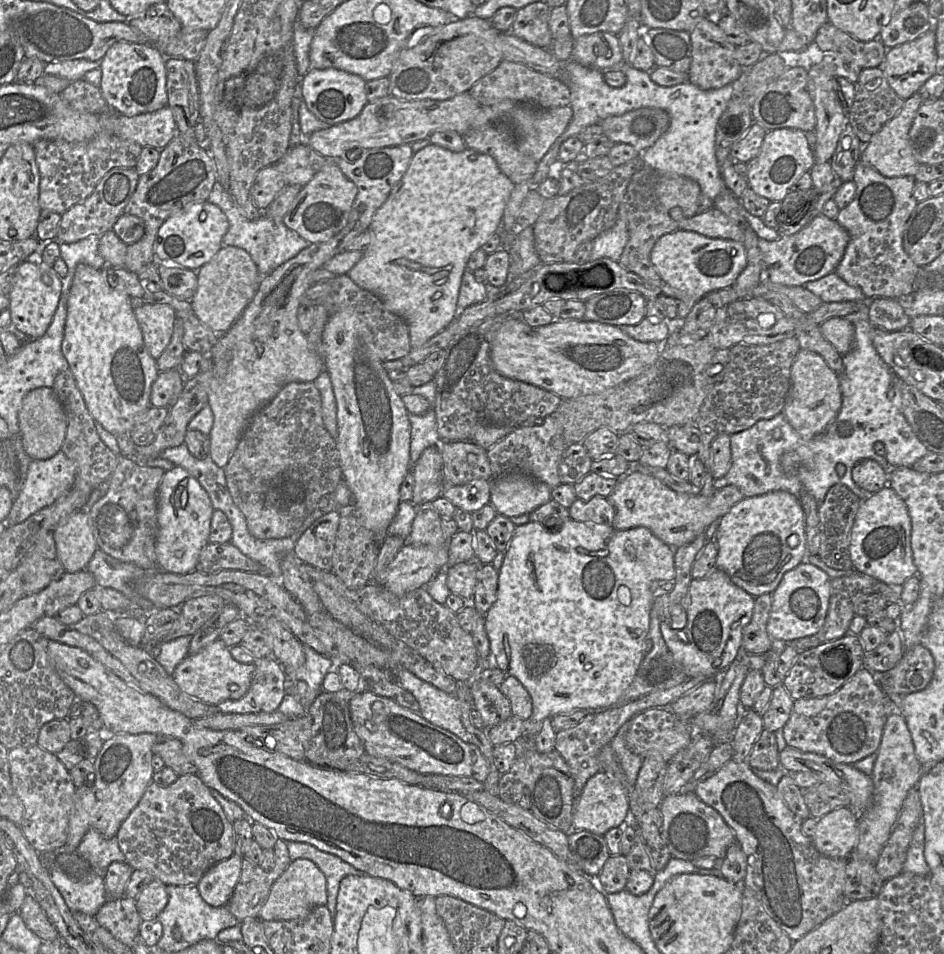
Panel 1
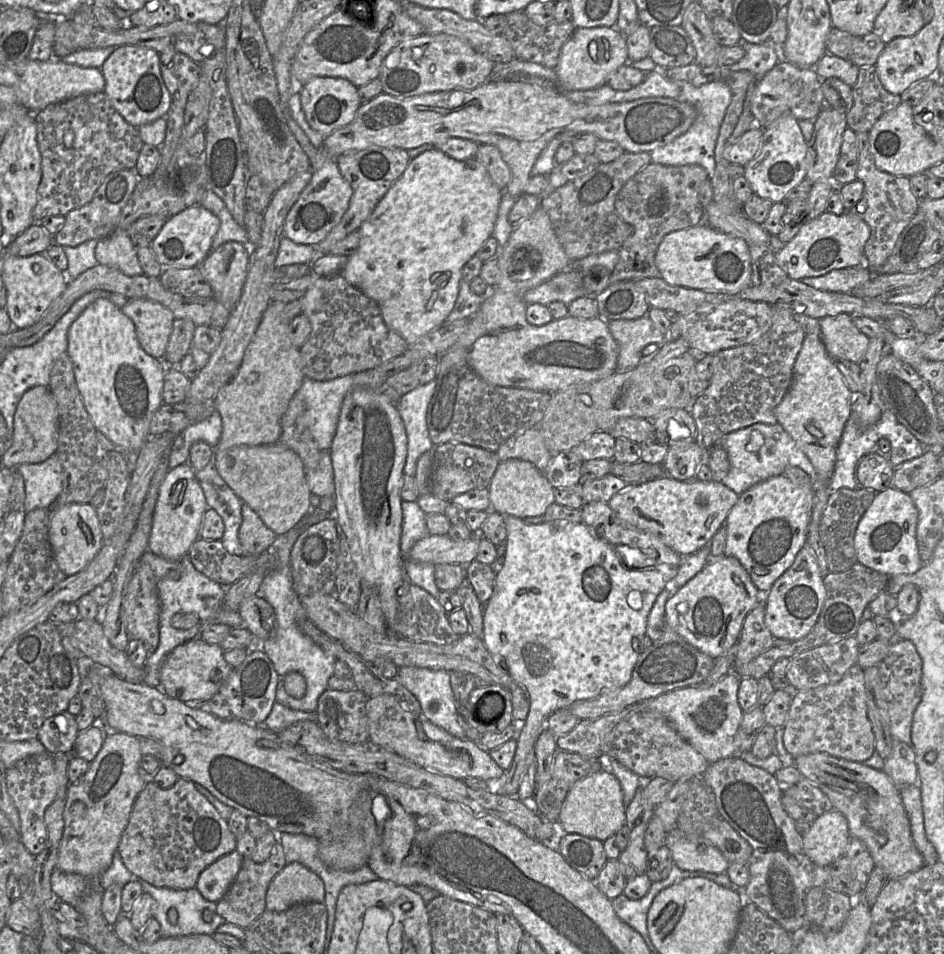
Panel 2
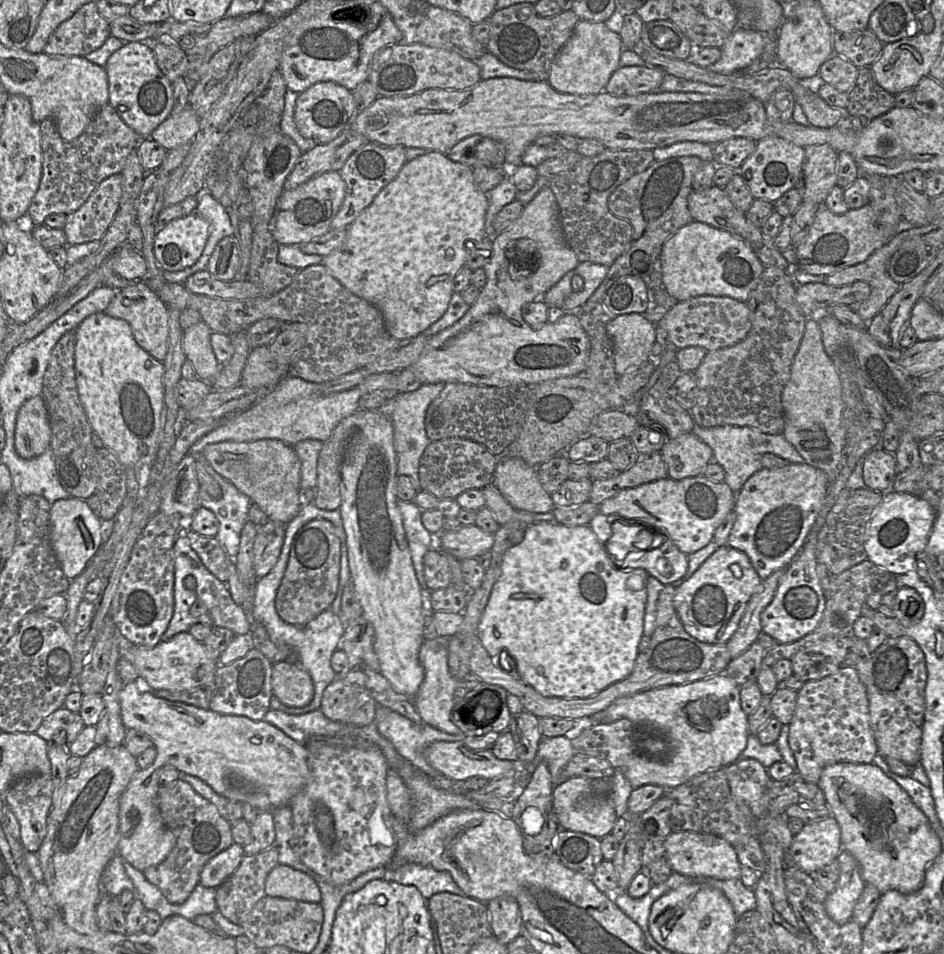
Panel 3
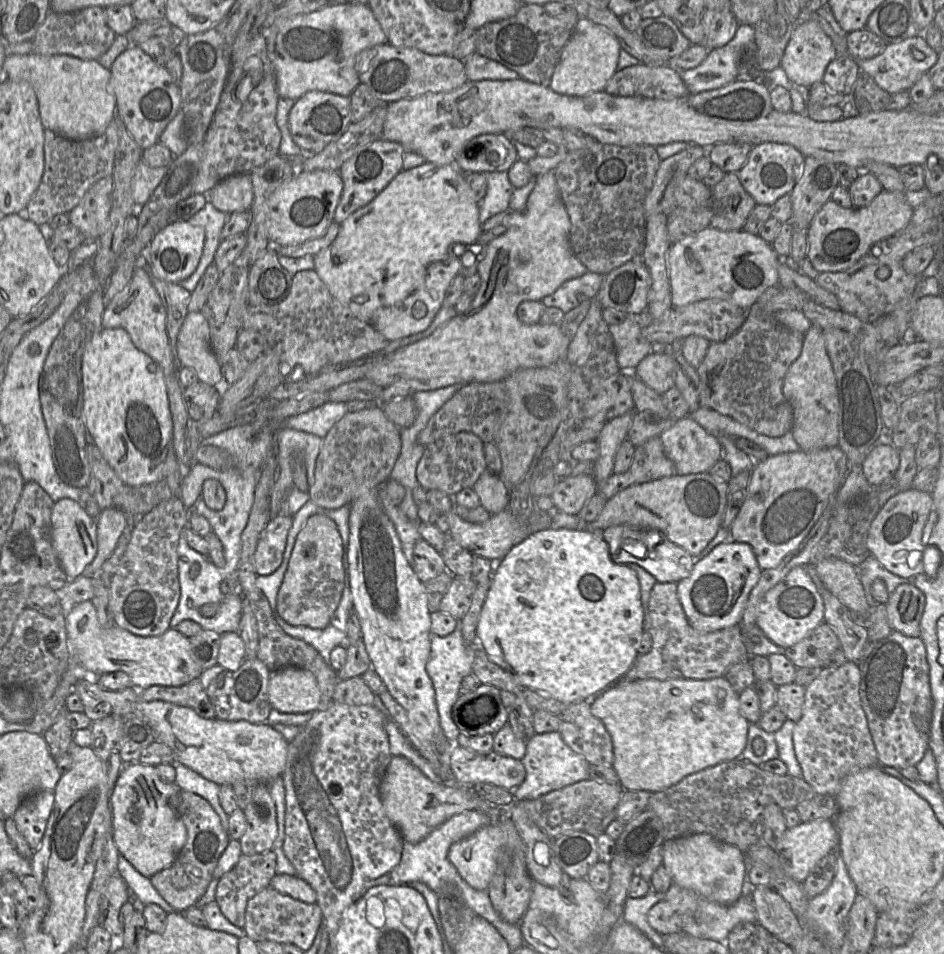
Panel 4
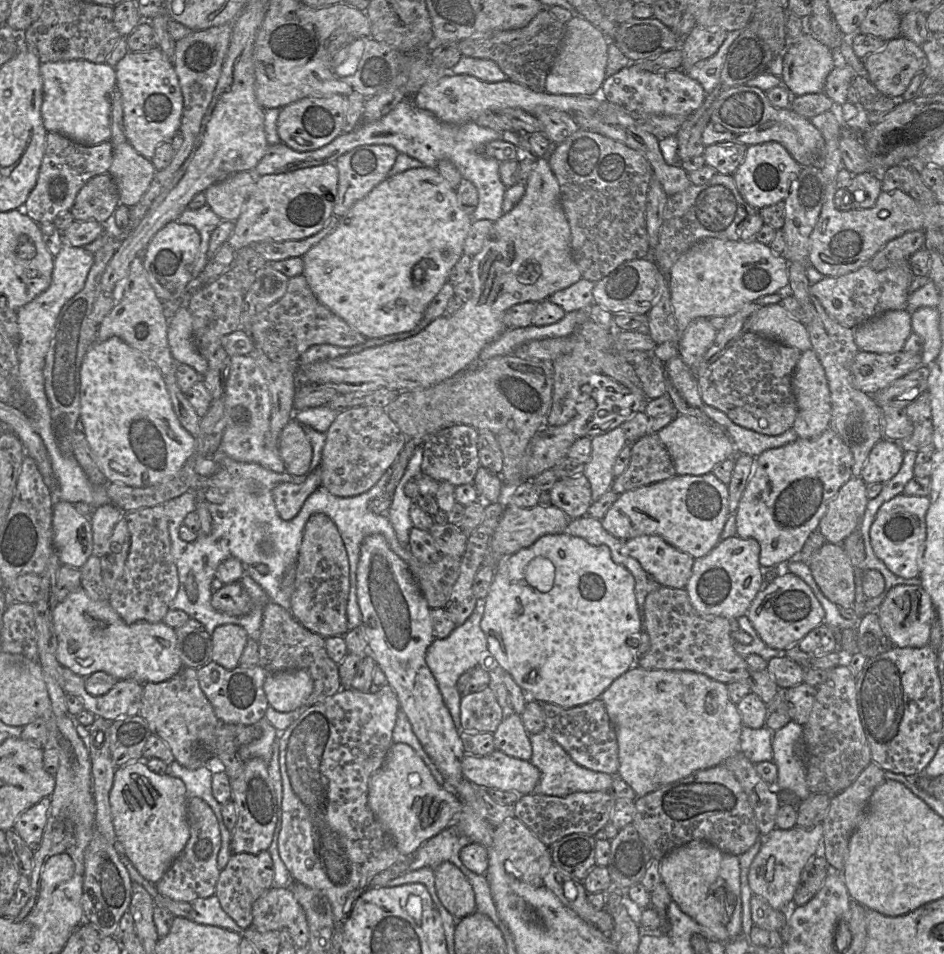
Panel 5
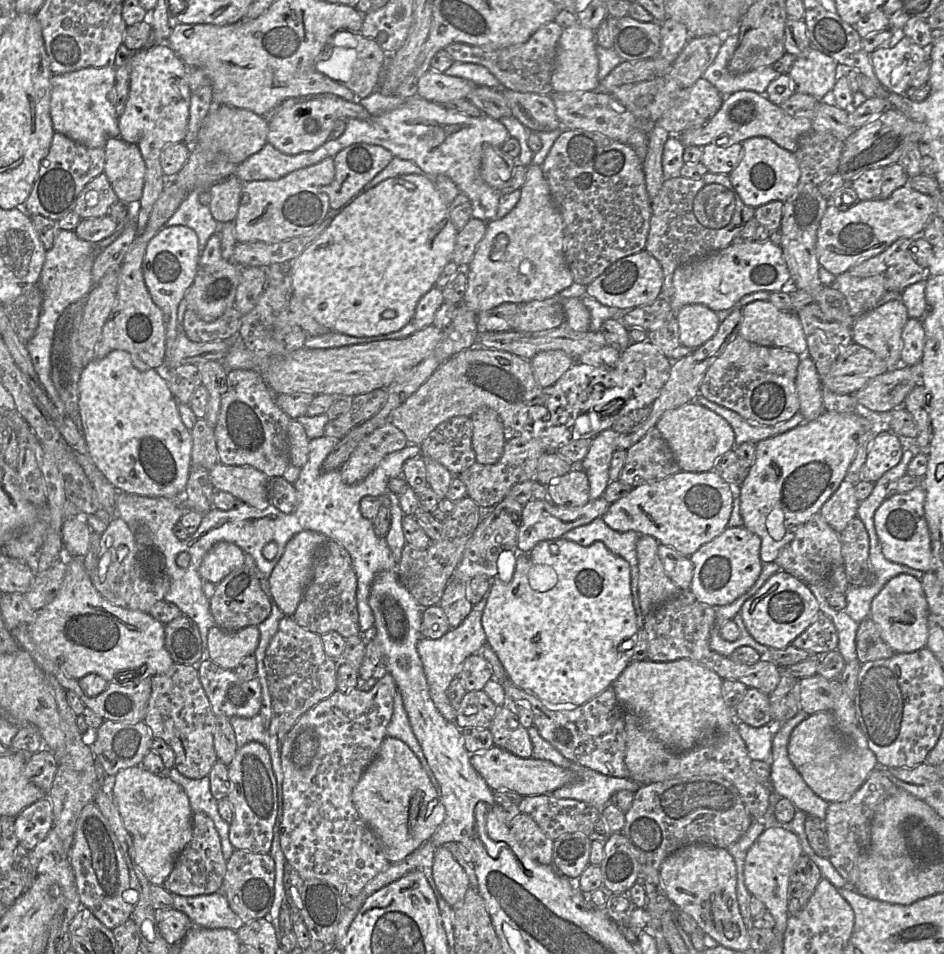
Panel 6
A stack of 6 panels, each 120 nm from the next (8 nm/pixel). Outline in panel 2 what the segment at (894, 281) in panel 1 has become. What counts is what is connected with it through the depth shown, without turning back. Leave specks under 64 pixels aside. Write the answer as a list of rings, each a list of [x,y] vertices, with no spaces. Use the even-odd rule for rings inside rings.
[[[856,132],[858,143],[857,179],[864,184],[861,200],[848,212],[860,216],[870,227],[870,237],[864,247],[865,265],[874,271],[892,254],[900,234],[918,211],[919,199],[911,189],[910,179],[878,169],[870,152],[867,132]]]

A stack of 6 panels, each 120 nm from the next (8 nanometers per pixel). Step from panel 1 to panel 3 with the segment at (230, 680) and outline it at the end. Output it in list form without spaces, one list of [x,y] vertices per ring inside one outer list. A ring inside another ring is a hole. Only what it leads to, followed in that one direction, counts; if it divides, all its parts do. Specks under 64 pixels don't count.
[[[180,632],[166,641],[160,641],[150,648],[130,643],[119,635],[120,657],[128,660],[135,667],[152,690],[189,691],[203,688],[209,683],[218,666],[218,658],[197,641],[188,632]]]

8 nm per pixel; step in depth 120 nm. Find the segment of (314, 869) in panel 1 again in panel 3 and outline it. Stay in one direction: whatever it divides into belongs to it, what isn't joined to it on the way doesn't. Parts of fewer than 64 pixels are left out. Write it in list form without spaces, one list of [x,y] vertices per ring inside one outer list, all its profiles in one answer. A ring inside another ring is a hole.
[[[283,864],[268,874],[265,895],[311,903],[321,901],[321,891],[313,877]]]

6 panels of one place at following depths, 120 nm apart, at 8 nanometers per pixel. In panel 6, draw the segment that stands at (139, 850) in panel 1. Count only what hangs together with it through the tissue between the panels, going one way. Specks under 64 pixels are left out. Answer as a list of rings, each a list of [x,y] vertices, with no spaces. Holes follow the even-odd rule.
[[[203,812],[192,817],[193,835],[189,843],[176,857],[173,869],[163,887],[171,894],[197,896],[220,891],[226,872],[227,860],[224,859],[219,834],[213,820]]]

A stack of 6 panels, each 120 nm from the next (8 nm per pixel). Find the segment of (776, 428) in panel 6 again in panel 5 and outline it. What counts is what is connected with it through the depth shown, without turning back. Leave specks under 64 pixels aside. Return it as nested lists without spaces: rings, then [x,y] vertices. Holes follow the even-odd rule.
[[[704,404],[703,409],[711,420],[725,428],[737,453],[757,457],[765,450],[778,448],[798,439],[793,428],[776,436],[760,434],[735,424],[724,412],[712,406]]]

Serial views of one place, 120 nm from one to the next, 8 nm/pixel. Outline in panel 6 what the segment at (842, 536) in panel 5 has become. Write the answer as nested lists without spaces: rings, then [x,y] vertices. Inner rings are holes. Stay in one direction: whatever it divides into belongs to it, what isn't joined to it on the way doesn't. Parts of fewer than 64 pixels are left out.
[[[843,480],[838,489],[822,505],[820,514],[837,532],[842,532],[857,515],[860,501],[855,495],[855,484]]]

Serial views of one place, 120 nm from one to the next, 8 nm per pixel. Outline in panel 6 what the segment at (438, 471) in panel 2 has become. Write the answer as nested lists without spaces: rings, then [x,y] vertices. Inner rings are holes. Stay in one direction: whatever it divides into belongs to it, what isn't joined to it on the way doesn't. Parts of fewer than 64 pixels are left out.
[[[455,416],[439,424],[421,443],[421,456],[424,459],[433,459],[445,466],[454,476],[476,462],[472,448],[472,421],[468,416]]]

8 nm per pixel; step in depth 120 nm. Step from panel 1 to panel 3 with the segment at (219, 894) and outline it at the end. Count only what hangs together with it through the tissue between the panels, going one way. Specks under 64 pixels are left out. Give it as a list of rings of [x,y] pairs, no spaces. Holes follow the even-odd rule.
[[[233,842],[204,865],[199,884],[217,888],[237,869],[244,855],[243,847]]]

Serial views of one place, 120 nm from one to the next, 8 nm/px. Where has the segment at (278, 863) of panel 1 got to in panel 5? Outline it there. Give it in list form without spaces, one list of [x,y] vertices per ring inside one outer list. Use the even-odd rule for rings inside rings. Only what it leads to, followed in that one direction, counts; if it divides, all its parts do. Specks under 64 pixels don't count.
[[[268,851],[258,854],[233,853],[227,866],[221,871],[215,896],[223,910],[243,929],[252,925],[252,905],[273,886],[274,864]]]

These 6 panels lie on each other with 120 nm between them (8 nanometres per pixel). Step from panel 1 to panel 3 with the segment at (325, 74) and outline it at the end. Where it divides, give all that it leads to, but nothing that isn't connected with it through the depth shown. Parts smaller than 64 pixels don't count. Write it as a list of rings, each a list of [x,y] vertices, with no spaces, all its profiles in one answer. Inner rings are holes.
[[[320,82],[299,93],[294,112],[299,133],[316,144],[325,144],[350,126],[355,117],[355,102],[351,91],[334,82]]]

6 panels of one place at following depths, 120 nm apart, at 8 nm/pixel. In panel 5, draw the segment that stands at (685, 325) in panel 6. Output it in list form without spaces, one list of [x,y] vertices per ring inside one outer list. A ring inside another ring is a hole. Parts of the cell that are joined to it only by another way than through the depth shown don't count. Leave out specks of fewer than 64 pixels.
[[[708,318],[689,323],[677,342],[678,354],[689,367],[696,367],[716,337],[717,331]]]

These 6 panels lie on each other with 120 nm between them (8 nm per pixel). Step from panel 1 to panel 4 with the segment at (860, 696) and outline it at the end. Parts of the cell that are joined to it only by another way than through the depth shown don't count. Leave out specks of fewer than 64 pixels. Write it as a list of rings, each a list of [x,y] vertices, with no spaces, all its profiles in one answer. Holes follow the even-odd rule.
[[[847,660],[839,667],[821,668],[818,676],[806,686],[802,717],[795,723],[793,730],[793,745],[796,758],[802,769],[802,777],[818,795],[835,797],[844,777],[858,770],[878,765],[877,751],[861,705],[860,680],[861,671],[858,663]]]

